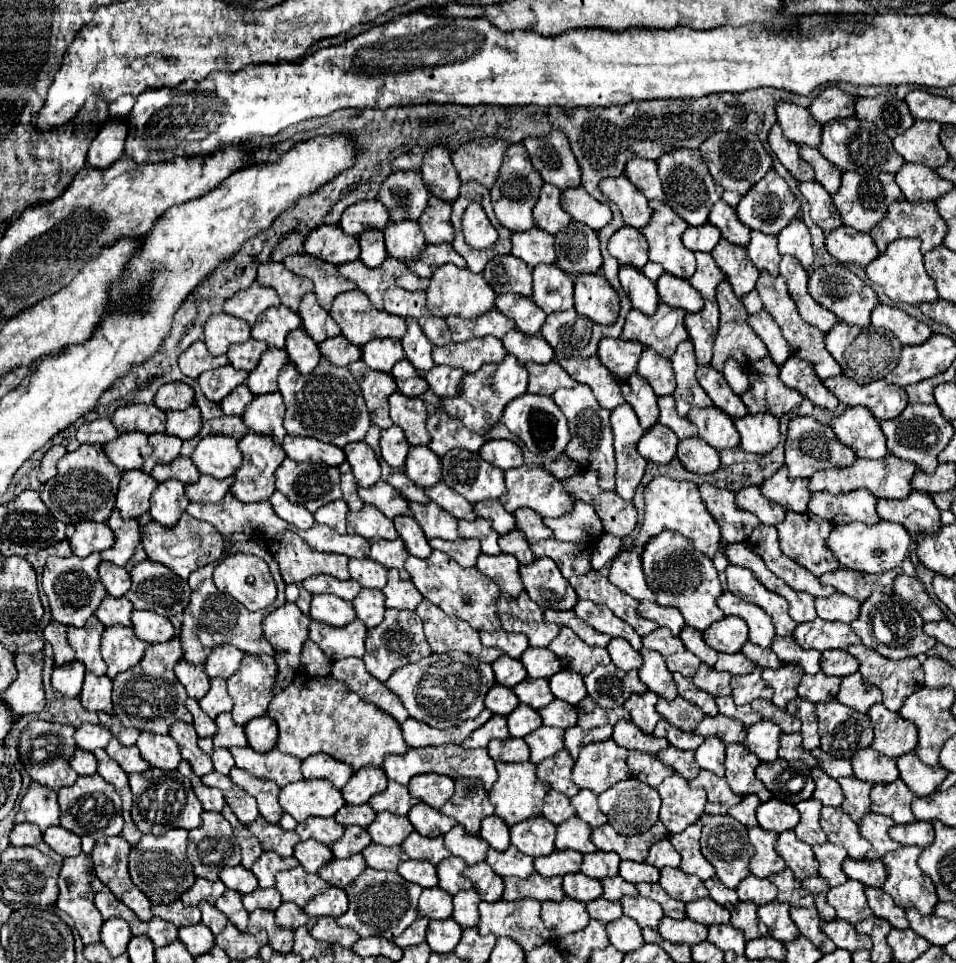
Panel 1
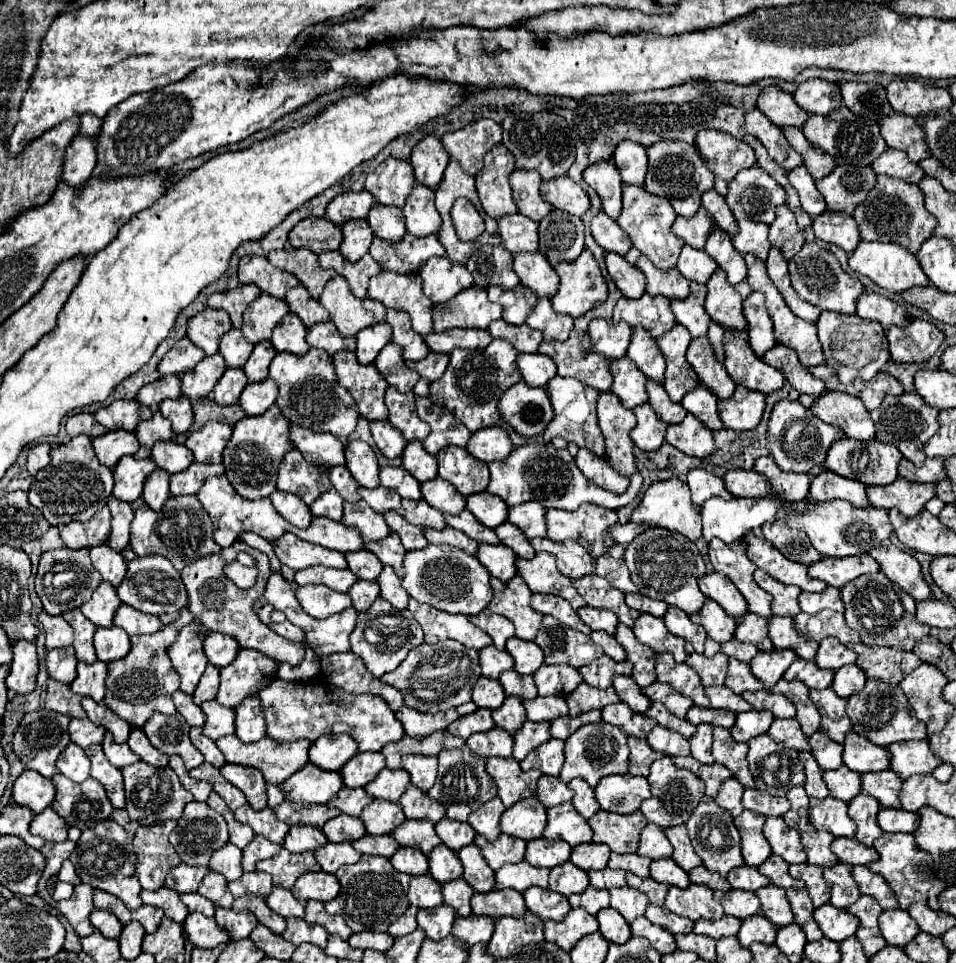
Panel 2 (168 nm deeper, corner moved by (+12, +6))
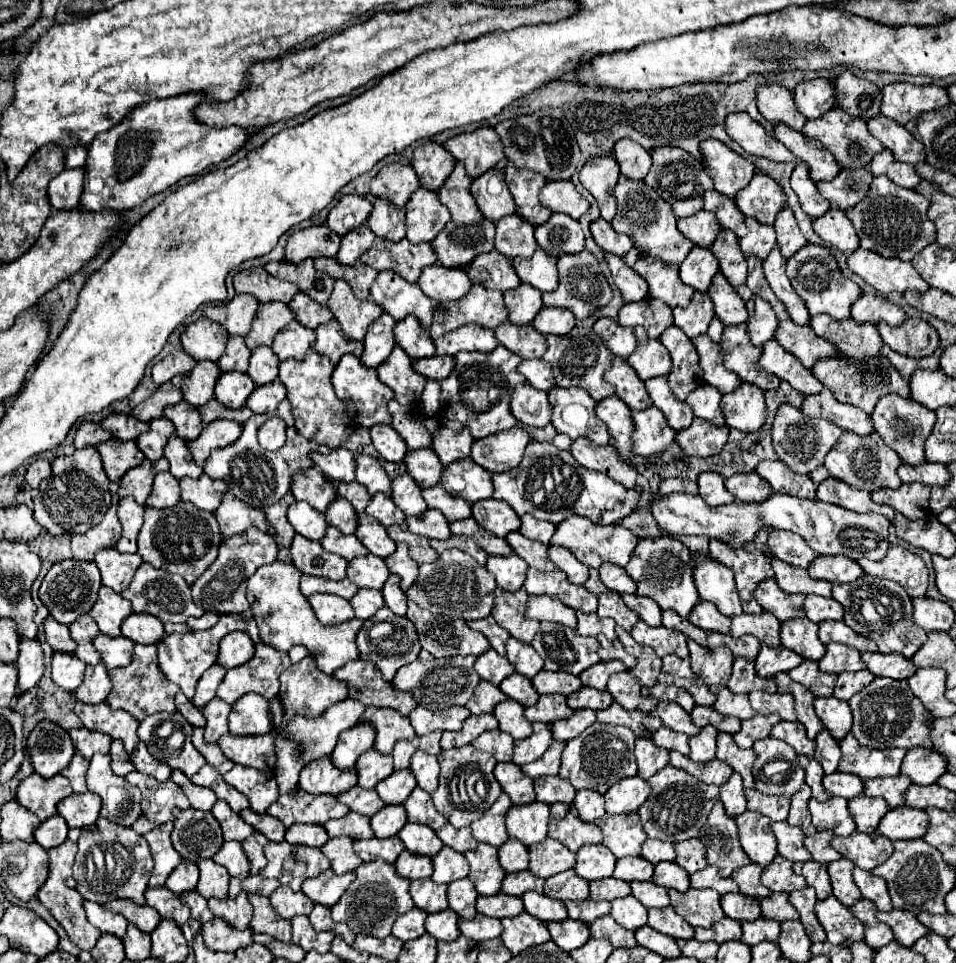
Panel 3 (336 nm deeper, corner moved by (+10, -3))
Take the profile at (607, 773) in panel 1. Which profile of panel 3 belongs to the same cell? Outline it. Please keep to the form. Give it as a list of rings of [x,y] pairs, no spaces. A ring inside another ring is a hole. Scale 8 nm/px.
[[[594,722],[580,736],[566,742],[562,752],[562,768],[560,778],[568,780],[576,790],[590,788],[600,794],[624,778],[636,776],[636,760],[634,760],[634,740],[636,736],[624,726],[608,726],[602,722]]]

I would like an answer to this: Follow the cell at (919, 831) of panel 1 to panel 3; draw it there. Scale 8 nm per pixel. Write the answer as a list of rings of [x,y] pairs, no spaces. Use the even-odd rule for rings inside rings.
[[[896,808],[888,810],[884,820],[878,824],[878,834],[888,840],[912,840],[922,838],[928,828],[928,816],[924,810],[916,808]]]

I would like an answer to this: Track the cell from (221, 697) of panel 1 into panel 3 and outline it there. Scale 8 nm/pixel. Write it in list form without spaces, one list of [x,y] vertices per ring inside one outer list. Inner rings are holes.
[[[214,664],[214,666],[202,676],[202,680],[198,682],[196,694],[194,694],[194,698],[192,698],[192,702],[194,702],[198,708],[204,708],[204,704],[210,702],[210,700],[216,696],[216,690],[218,690],[224,674],[226,674],[226,670],[224,670],[222,666],[218,666],[218,664]]]

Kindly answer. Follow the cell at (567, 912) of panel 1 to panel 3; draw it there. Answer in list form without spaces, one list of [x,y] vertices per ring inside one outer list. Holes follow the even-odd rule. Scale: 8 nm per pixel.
[[[526,892],[522,900],[524,900],[524,910],[542,922],[560,922],[568,918],[566,906],[560,900],[552,900],[538,892]]]

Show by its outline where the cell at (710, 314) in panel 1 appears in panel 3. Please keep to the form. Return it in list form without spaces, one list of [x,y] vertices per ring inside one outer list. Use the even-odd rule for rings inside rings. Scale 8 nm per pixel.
[[[694,292],[688,308],[674,308],[674,324],[684,330],[684,334],[692,340],[700,334],[706,334],[710,320],[714,318],[714,306],[708,294]]]

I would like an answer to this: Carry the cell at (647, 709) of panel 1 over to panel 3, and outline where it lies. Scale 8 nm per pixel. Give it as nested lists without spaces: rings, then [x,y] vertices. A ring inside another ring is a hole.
[[[630,672],[614,674],[608,680],[608,692],[626,710],[640,710],[644,714],[650,714],[658,706],[658,702],[654,698],[642,698],[640,684],[636,684],[636,680],[630,676]]]

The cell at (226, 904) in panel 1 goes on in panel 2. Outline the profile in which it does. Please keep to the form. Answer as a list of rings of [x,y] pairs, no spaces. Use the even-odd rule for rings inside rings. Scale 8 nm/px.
[[[208,869],[208,873],[204,875],[204,879],[202,879],[200,887],[198,887],[198,893],[208,897],[212,903],[216,903],[216,905],[220,905],[224,909],[230,909],[232,901],[234,901],[232,893],[226,887],[226,879],[220,873],[212,871],[212,869]]]

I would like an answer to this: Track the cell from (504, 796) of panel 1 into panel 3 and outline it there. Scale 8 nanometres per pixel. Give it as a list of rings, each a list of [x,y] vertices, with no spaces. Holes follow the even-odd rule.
[[[496,764],[494,776],[504,788],[504,792],[510,796],[514,806],[526,806],[536,800],[534,792],[534,780],[522,772],[518,764]]]

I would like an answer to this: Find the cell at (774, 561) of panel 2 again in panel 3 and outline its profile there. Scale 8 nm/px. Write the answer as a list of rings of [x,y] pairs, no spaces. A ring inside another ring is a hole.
[[[778,558],[772,560],[772,570],[778,586],[788,594],[818,594],[824,598],[832,596],[832,584],[824,580],[812,580],[806,570],[794,568]]]

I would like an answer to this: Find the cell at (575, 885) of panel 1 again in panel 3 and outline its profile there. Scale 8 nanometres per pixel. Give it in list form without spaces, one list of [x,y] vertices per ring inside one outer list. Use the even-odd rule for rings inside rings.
[[[566,870],[560,874],[554,874],[546,880],[544,894],[548,898],[566,902],[566,900],[586,900],[588,898],[588,882],[584,878],[578,878],[574,870]]]

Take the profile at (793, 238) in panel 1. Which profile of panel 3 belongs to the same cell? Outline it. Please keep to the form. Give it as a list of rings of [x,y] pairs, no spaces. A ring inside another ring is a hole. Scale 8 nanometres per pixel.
[[[786,206],[778,212],[776,222],[774,222],[774,230],[778,234],[778,246],[784,258],[792,258],[802,246],[806,246],[806,238],[802,236],[792,210]]]

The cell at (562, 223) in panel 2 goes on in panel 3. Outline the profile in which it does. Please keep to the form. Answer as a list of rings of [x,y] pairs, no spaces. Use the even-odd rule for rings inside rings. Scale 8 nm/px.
[[[552,214],[546,224],[536,226],[534,238],[538,242],[538,248],[556,258],[562,254],[578,254],[584,250],[584,232],[580,224],[562,214]]]

